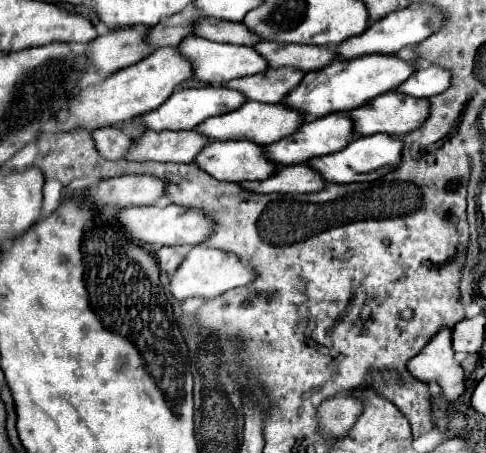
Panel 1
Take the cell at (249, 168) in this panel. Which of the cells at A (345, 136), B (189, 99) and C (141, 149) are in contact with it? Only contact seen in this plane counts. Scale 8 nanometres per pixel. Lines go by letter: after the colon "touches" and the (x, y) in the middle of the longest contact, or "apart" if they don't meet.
A: touches (270, 157)
B: apart
C: touches (201, 150)

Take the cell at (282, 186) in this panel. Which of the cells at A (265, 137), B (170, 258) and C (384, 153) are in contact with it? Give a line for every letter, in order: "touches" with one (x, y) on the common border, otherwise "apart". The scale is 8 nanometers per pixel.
A: apart
B: apart
C: touches (317, 171)

